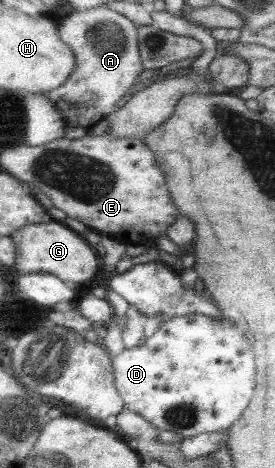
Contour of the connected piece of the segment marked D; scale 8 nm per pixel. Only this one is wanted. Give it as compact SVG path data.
M184 315L184 317L171 318L160 322L156 331L145 338L143 343L136 345L136 347L130 347L128 350L123 349L111 359L110 365L114 376L114 387L122 398L122 407L142 416L144 420L156 428L156 431L178 432L182 439L198 434L211 434L212 432L226 430L227 427L232 425L232 422L238 419L240 412L248 405L254 391L255 360L250 342L244 337L244 333L239 326L223 318L214 320L202 315Z

